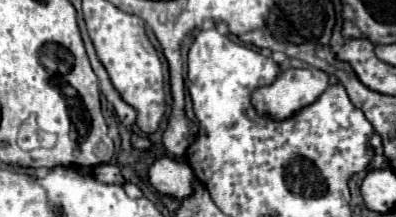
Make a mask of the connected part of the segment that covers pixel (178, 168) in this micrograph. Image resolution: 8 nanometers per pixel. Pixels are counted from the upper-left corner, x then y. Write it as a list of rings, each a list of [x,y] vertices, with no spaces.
[[[161,157],[159,163],[151,165],[149,181],[157,191],[177,199],[189,197],[195,183],[191,167],[171,157]]]

